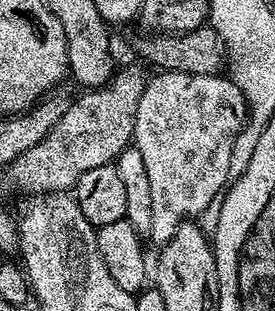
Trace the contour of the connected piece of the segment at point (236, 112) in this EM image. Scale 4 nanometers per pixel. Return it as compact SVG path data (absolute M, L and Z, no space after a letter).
M160 70L156 75L149 77L144 83L142 100L138 100L136 105L136 119L134 120L134 132L132 133L132 142L142 152L142 160L146 163L146 176L150 179L150 232L147 237L156 241L156 244L163 244L174 236L174 232L180 227L181 222L195 219L214 200L214 196L220 190L225 189L230 182L230 156L231 149L234 146L235 138L243 129L246 119L249 117L249 108L242 92L233 83L231 77L221 76L220 74L207 74L198 76L197 74L187 74L186 72L174 72L173 70Z

